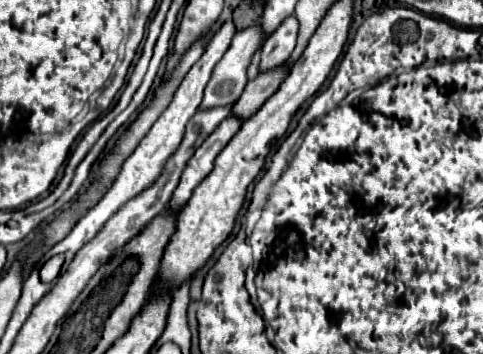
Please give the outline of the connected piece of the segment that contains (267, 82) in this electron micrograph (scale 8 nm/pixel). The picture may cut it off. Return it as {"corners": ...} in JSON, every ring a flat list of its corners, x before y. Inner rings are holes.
{"corners":[[284,66,270,70,270,72,260,72,254,80,246,84,242,96,232,106,230,116,240,118,242,122,254,116,262,108,262,104,276,92,282,80,284,80]]}

